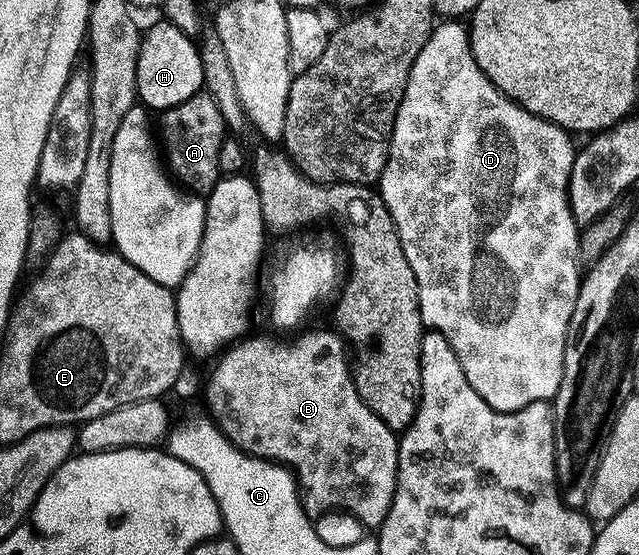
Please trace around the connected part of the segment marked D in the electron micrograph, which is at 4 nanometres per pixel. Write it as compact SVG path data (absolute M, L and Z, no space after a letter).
M444 21L435 28L429 43L422 49L421 56L414 62L409 88L406 89L405 100L397 109L397 113L398 121L394 125L390 157L378 184L378 194L384 198L390 217L394 217L402 249L406 249L406 261L410 261L414 277L418 277L420 312L425 328L429 332L441 335L452 346L466 373L466 381L470 381L478 397L482 397L482 401L486 401L486 405L490 405L496 411L514 413L535 403L555 400L562 385L568 330L574 317L574 309L578 305L582 282L582 228L576 222L568 200L568 186L578 154L578 147L572 144L573 136L558 125L522 109L492 84L490 77L486 77L486 73L478 69L478 61L474 61L472 52L469 28L460 21Z

